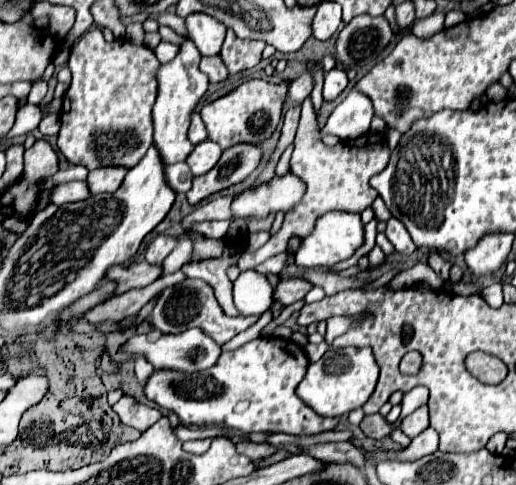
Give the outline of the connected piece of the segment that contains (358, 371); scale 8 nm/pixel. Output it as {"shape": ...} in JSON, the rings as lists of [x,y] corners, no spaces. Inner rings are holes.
{"shape":[[[330,347],[316,363],[310,363],[296,393],[318,415],[340,417],[344,413],[350,413],[350,411],[362,407],[374,393],[376,381],[378,381],[378,365],[374,361],[374,353],[370,347],[362,347],[362,349],[358,349],[358,347],[346,347],[346,349]],[[326,409],[348,409],[348,411],[326,411]]]}

